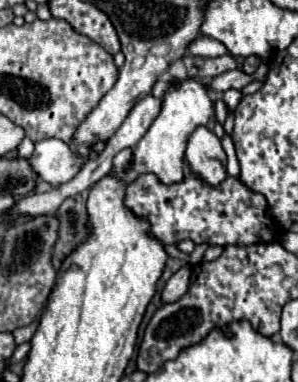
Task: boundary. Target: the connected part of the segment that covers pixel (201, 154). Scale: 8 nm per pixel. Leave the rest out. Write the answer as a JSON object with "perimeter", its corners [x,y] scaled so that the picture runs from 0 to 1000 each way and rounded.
{"perimeter":[[[695,330],[654,335],[634,356],[621,419],[641,450],[708,487],[728,487],[762,466],[762,408],[742,387],[742,366]]]}

